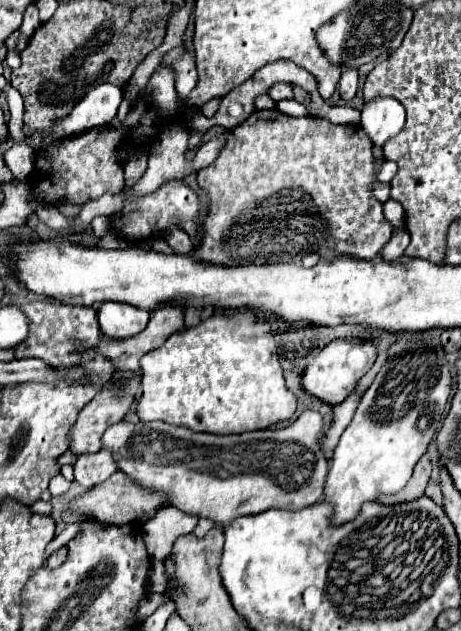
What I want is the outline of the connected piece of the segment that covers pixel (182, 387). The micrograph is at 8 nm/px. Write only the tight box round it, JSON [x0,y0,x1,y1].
[138,316,296,434]

